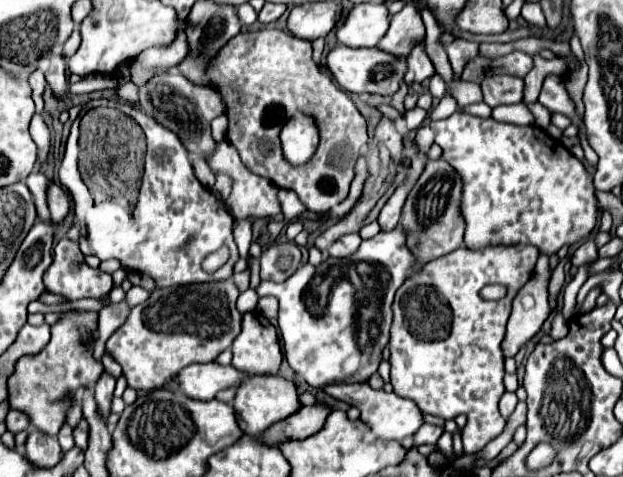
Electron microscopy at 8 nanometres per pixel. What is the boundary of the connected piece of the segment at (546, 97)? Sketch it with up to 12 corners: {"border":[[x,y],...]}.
{"border":[[544,78],[538,102],[550,112],[562,112],[578,128],[584,158],[596,164],[596,152],[588,146],[584,118],[568,96],[564,80]]}

